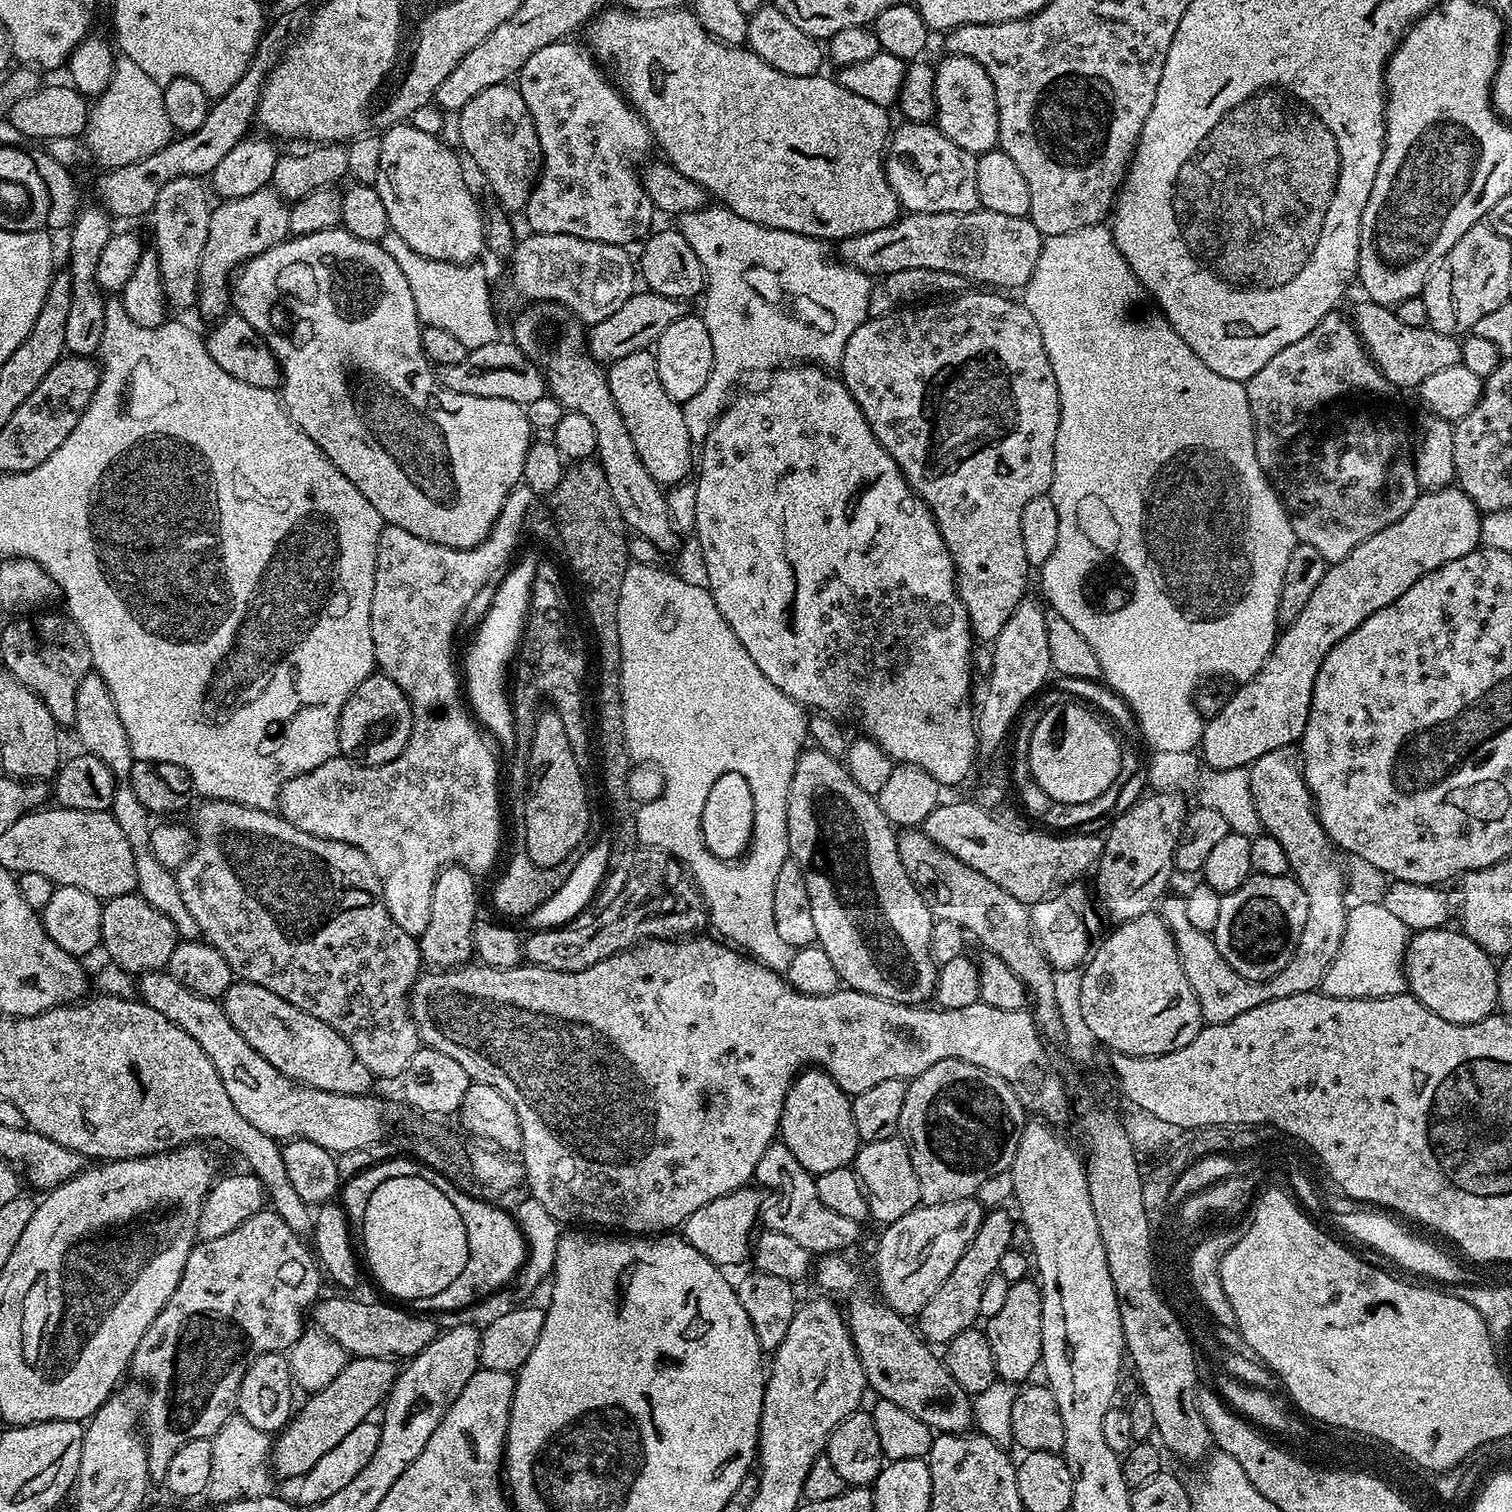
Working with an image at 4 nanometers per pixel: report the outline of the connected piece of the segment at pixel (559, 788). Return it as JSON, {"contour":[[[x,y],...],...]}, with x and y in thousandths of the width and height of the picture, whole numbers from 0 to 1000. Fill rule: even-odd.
{"contour":[[[363,470],[354,476],[354,485],[352,487],[352,493],[349,495],[349,527],[347,529],[347,561],[349,569],[356,574],[366,574],[374,571],[376,565],[390,553],[390,538],[389,528],[390,523],[386,519],[386,511],[384,509],[384,501],[380,499],[377,488],[374,488],[374,480],[370,471]]]}

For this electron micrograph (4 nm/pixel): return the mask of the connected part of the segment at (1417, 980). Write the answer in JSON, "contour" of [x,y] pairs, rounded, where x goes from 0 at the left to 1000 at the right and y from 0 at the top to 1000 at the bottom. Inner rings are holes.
{"contour":[[[957,613],[937,616],[931,622],[931,628],[929,634],[929,645],[930,653],[936,659],[943,668],[948,668],[951,673],[956,673],[956,676],[962,677],[974,677],[987,671],[989,663],[989,642],[987,633],[977,626],[968,616],[958,616]]]}

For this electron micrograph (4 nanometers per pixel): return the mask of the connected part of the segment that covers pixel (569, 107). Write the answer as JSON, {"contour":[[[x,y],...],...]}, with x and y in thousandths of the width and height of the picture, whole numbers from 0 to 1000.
{"contour":[[[376,28],[364,29],[358,30],[358,33],[353,33],[353,36],[351,36],[351,38],[348,38],[348,41],[344,44],[343,48],[343,58],[348,67],[348,73],[351,73],[351,78],[353,78],[357,101],[360,103],[360,108],[357,109],[357,116],[354,118],[354,122],[351,128],[349,136],[347,136],[345,143],[346,145],[349,145],[350,151],[356,155],[377,155],[380,157],[388,157],[393,160],[418,163],[420,159],[425,159],[433,151],[431,149],[431,143],[433,144],[431,132],[427,128],[426,121],[424,120],[421,112],[418,112],[418,105],[420,103],[426,103],[429,100],[432,100],[431,87],[429,85],[429,81],[419,74],[417,69],[411,63],[409,58],[403,52],[400,46],[397,44],[391,34],[388,31],[383,32],[381,29]]]}

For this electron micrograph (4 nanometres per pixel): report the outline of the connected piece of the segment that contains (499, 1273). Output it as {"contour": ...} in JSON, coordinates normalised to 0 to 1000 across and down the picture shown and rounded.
{"contour":[[[315,794],[310,798],[310,802],[308,799],[308,803],[306,804],[306,811],[308,811],[310,814],[308,837],[306,837],[306,843],[296,847],[296,849],[294,849],[294,852],[290,852],[289,854],[283,854],[283,857],[262,857],[261,860],[263,863],[278,869],[296,868],[298,865],[307,865],[313,862],[317,857],[329,854],[333,849],[339,849],[340,845],[347,838],[348,830],[347,815],[341,806],[320,794]]]}

